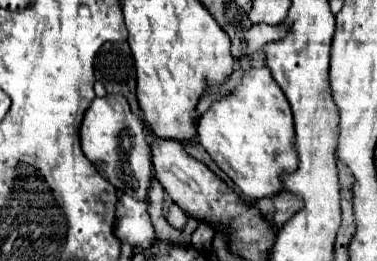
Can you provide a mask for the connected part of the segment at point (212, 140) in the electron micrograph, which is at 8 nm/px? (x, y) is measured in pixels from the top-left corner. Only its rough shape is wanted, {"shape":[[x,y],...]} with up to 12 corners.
{"shape":[[265,63],[197,123],[251,199],[295,167],[291,109]]}

